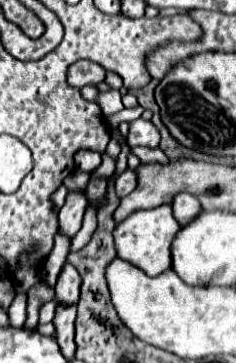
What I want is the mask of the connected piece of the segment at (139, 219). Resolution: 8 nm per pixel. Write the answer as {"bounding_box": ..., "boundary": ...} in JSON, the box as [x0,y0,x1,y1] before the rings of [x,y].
{"bounding_box":[113,204,181,276],"boundary":[[[161,204],[151,210],[135,210],[123,222],[119,222],[117,228],[113,230],[115,252],[119,258],[135,264],[145,274],[157,276],[159,272],[165,272],[167,268],[171,268],[171,240],[175,238],[175,232],[179,228],[181,226],[173,218],[169,204]]]}

